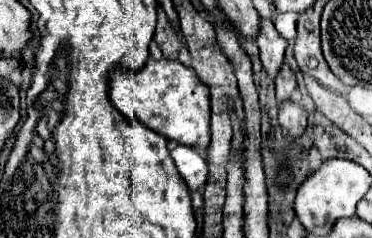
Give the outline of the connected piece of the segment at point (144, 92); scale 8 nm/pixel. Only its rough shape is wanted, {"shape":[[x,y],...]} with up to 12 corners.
{"shape":[[179,60],[113,72],[111,102],[181,146],[209,146],[209,86]]}

